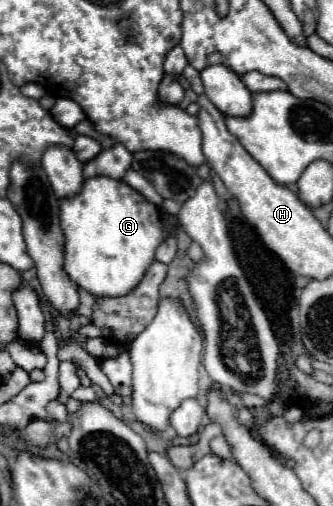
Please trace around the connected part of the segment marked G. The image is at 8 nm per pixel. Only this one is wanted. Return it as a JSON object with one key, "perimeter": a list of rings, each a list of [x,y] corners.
{"perimeter":[[[111,177],[85,179],[83,189],[75,197],[61,201],[61,229],[65,233],[67,275],[77,287],[95,297],[121,297],[129,293],[129,289],[135,289],[149,265],[155,261],[155,249],[163,241],[157,205],[149,203],[141,193],[125,185],[125,181]]]}

